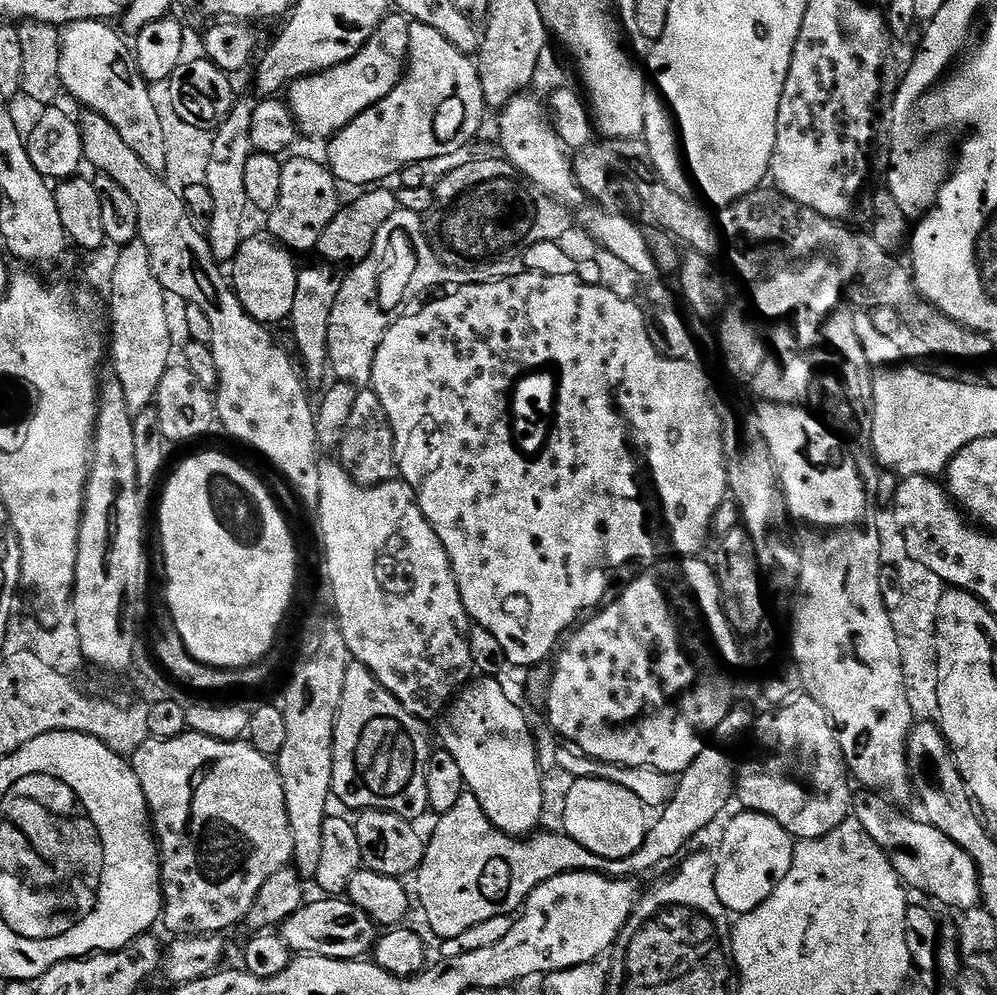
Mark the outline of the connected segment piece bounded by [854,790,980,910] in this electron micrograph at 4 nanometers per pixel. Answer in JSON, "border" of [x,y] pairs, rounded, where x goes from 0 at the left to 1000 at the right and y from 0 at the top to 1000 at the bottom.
{"border":[[[867,794],[858,801],[857,822],[865,826],[865,834],[881,846],[883,853],[893,862],[897,874],[912,893],[920,892],[939,905],[944,905],[951,913],[966,915],[978,913],[983,909],[983,890],[981,874],[977,870],[977,862],[965,854],[945,834],[926,823],[914,824],[902,816],[896,805],[874,794]]]}

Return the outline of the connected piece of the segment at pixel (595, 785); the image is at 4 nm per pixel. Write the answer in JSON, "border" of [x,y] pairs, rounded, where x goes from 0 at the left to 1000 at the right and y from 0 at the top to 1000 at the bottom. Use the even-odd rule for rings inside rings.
{"border":[[[600,782],[575,783],[571,788],[574,789],[566,800],[565,835],[576,842],[580,850],[588,850],[592,858],[602,860],[605,864],[623,864],[634,860],[646,849],[652,831],[652,816],[640,798],[628,794],[628,790]]]}

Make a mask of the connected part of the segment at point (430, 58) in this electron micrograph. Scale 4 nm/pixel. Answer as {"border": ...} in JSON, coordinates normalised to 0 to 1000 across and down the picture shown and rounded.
{"border":[[[411,23],[411,46],[407,75],[387,98],[371,107],[328,142],[327,164],[342,186],[373,187],[385,183],[388,177],[404,171],[408,165],[421,165],[424,161],[437,161],[440,157],[453,157],[461,153],[481,133],[487,106],[483,94],[480,67],[470,53],[459,50],[435,26]]]}

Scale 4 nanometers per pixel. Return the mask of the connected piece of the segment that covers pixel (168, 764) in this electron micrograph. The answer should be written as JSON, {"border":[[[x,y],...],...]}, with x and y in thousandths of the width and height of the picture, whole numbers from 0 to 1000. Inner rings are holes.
{"border":[[[189,734],[182,740],[169,743],[149,742],[145,748],[138,750],[138,754],[130,761],[130,767],[138,786],[142,790],[142,798],[148,807],[148,815],[158,845],[160,858],[160,895],[164,903],[162,914],[162,929],[165,929],[177,943],[190,941],[212,941],[228,938],[232,929],[237,929],[248,922],[251,911],[259,903],[259,894],[271,882],[271,878],[279,878],[279,874],[293,868],[295,842],[291,838],[291,822],[287,818],[287,798],[283,790],[281,775],[277,773],[274,761],[265,760],[248,743],[216,744],[207,742],[203,738]]]}

